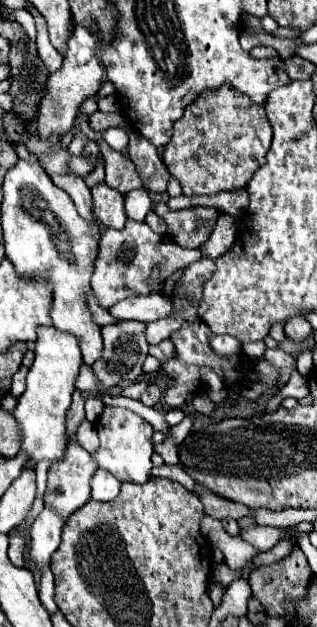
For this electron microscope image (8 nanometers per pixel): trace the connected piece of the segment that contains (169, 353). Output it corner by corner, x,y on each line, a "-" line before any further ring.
168,339
168,341
162,341
162,343
158,343
158,345
152,345
152,347
150,347
150,355
158,357
160,363
166,363
166,361
170,361
170,359
176,355
174,343

